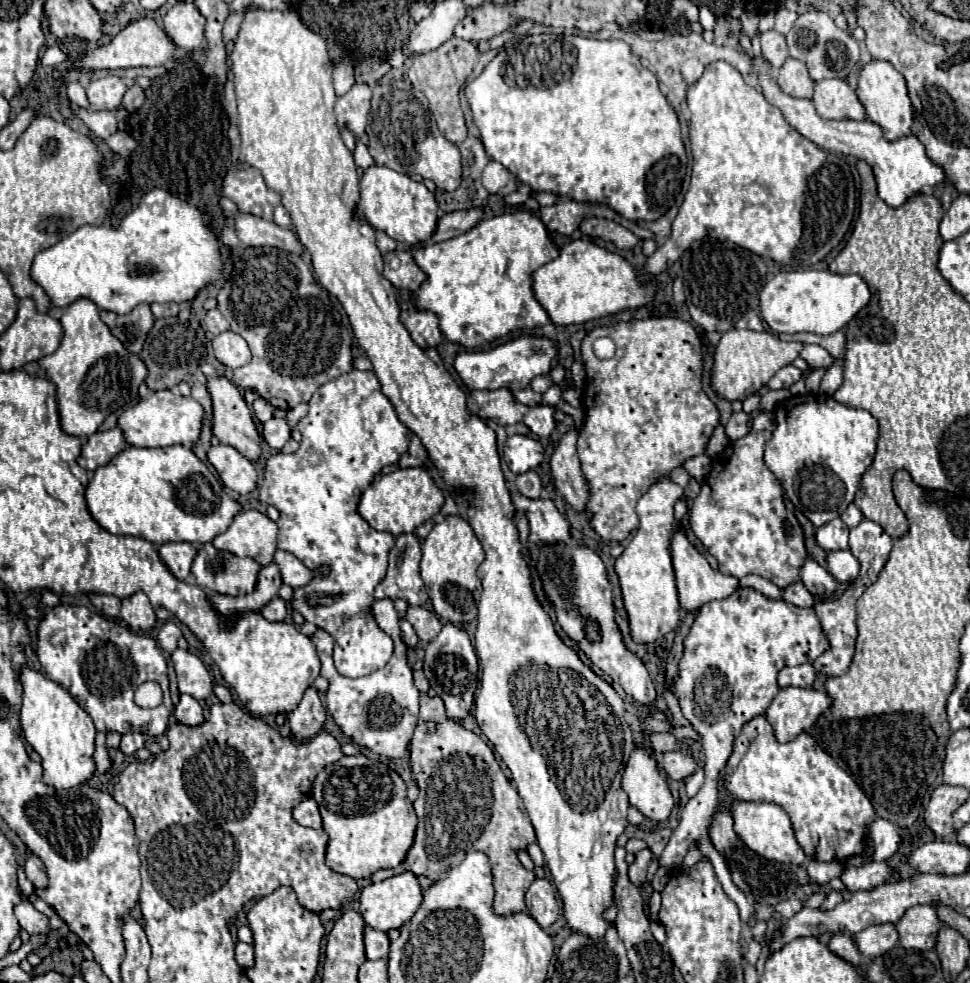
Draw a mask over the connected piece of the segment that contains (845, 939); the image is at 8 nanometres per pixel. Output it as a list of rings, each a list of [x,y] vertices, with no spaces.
[[[840,933],[840,935],[834,935],[828,943],[828,949],[838,955],[840,959],[844,959],[846,963],[850,963],[852,967],[858,967],[860,965],[860,953],[852,941],[852,935],[846,935],[846,933]]]

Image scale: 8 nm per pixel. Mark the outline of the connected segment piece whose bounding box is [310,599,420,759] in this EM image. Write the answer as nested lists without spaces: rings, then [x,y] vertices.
[[[390,599],[376,601],[372,605],[372,614],[378,626],[394,641],[392,659],[384,667],[372,671],[372,675],[364,675],[358,679],[348,679],[340,675],[332,661],[332,637],[326,631],[318,629],[310,639],[316,645],[318,657],[322,661],[320,675],[330,681],[326,693],[326,709],[334,717],[342,733],[352,741],[356,741],[360,747],[368,747],[376,755],[398,759],[408,751],[412,733],[416,729],[420,693],[414,687],[412,671],[406,663],[406,645],[400,635],[400,623],[392,601]]]

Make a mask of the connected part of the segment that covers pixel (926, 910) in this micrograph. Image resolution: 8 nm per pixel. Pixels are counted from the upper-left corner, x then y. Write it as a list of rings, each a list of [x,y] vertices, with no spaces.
[[[914,905],[894,923],[894,927],[898,929],[902,947],[928,951],[934,947],[942,923],[938,921],[932,905]]]

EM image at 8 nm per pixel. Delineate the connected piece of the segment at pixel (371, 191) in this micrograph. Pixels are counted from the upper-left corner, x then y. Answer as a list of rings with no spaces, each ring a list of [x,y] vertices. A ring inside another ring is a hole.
[[[372,165],[364,171],[360,179],[360,187],[362,187],[362,195],[354,207],[356,219],[364,217],[364,221],[372,229],[384,231],[394,241],[406,243],[406,245],[414,245],[432,237],[438,221],[438,215],[436,215],[438,203],[424,183],[416,183],[408,175],[396,173],[388,167]]]

